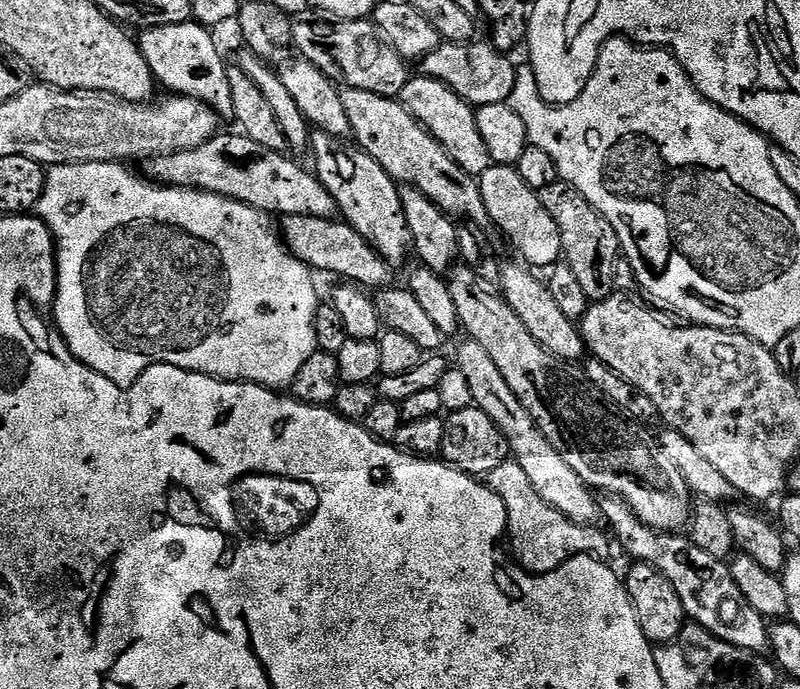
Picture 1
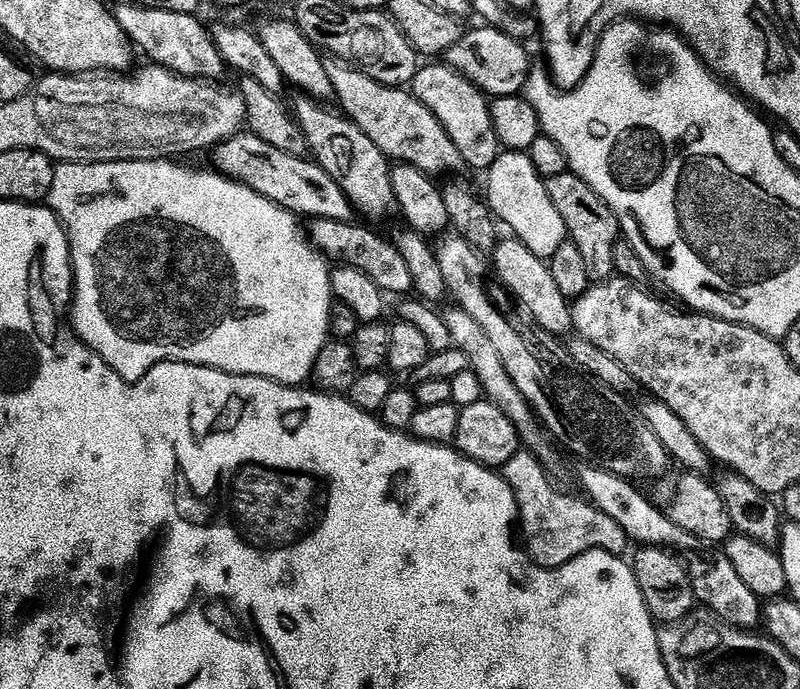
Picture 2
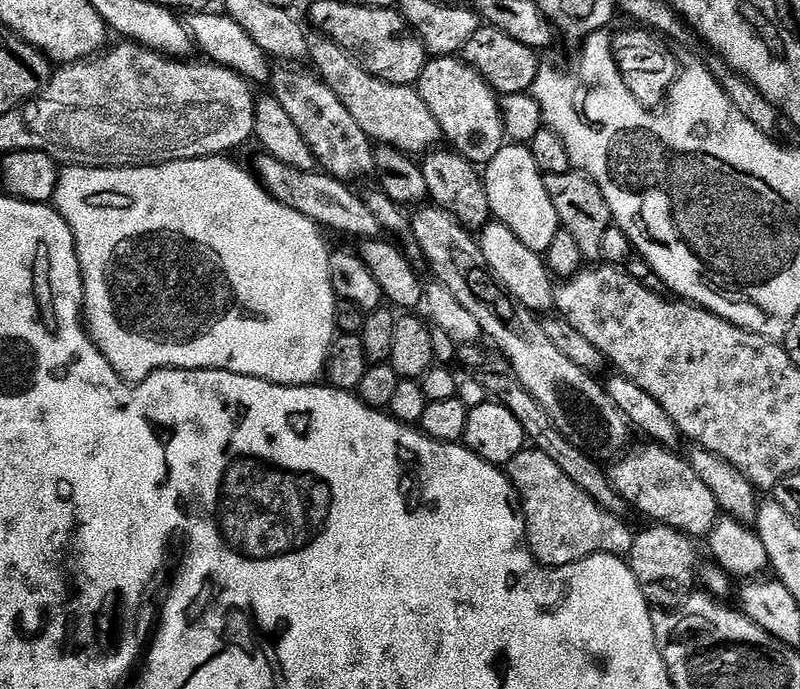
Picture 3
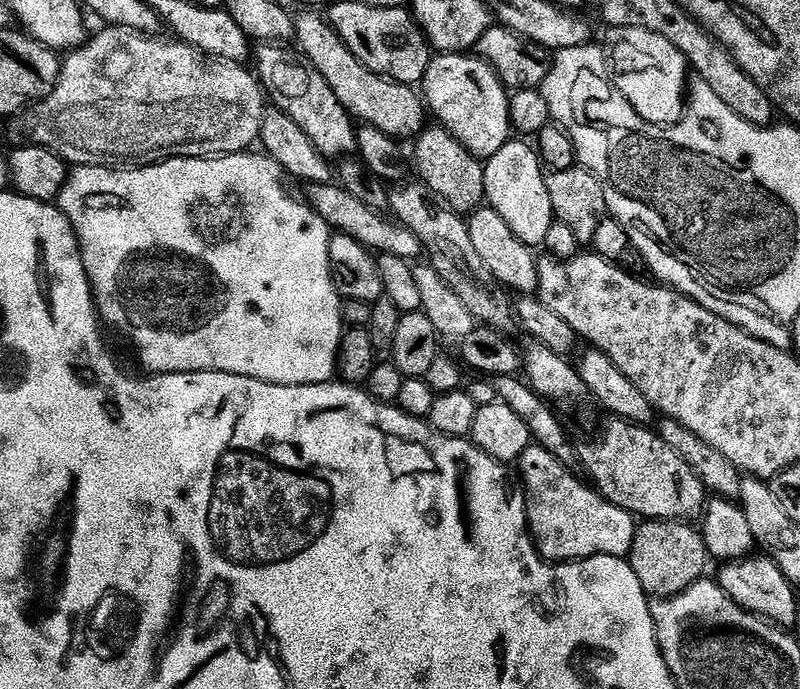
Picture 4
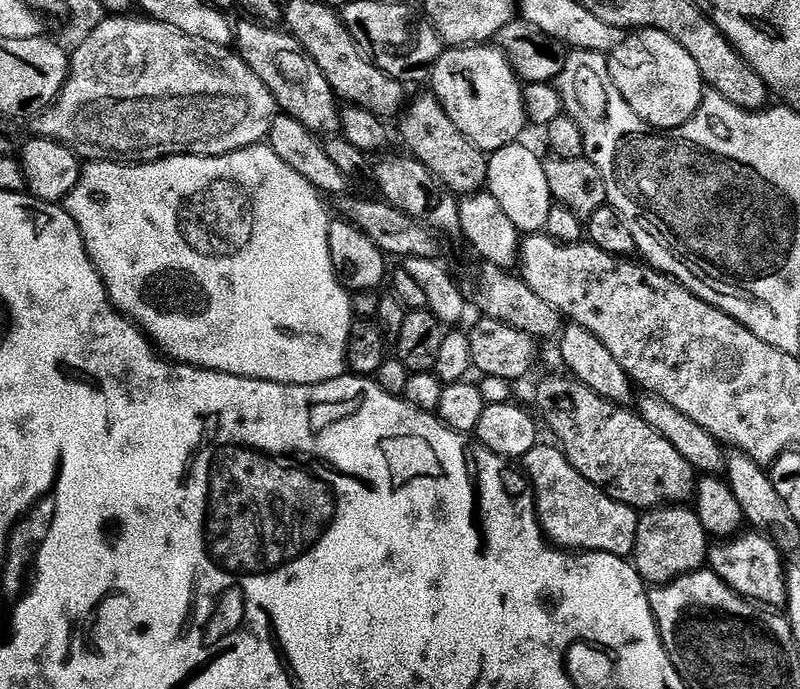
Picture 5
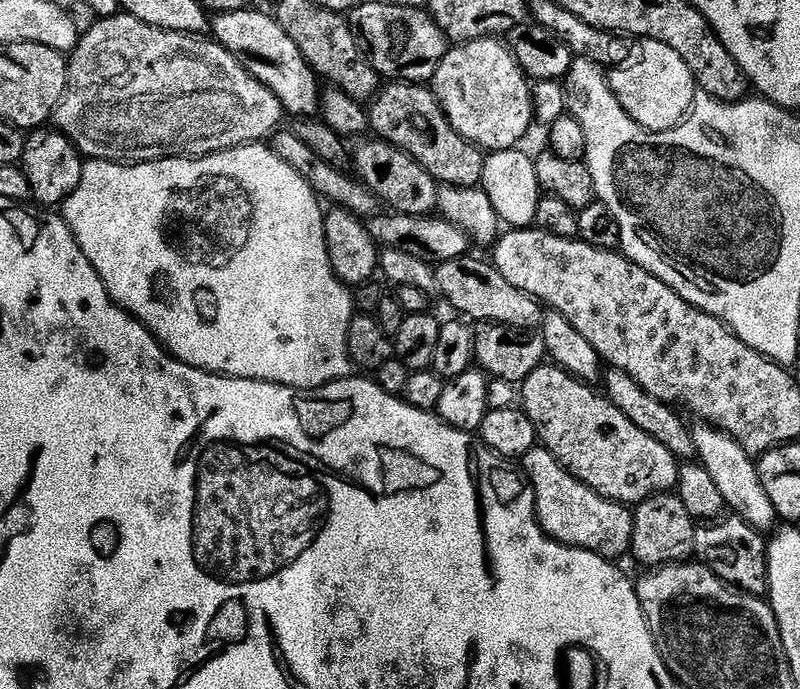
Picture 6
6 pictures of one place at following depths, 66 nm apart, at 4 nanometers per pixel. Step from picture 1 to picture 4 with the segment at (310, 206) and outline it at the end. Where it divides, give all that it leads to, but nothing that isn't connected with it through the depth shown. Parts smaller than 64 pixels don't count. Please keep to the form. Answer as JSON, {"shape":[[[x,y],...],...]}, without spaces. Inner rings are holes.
{"shape":[[[339,183],[313,184],[307,191],[307,203],[311,204],[313,210],[324,219],[329,229],[346,236],[353,236],[364,248],[376,254],[402,258],[409,262],[421,259],[424,247],[418,234],[414,234],[414,230],[410,230],[391,215],[366,206],[366,202],[358,202],[358,198],[354,198],[354,194],[350,194]]]}

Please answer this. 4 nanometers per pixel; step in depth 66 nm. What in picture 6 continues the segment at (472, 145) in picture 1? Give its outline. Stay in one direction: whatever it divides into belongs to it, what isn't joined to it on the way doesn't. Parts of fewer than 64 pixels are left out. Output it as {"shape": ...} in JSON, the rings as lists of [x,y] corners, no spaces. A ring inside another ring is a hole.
{"shape":[[[485,38],[449,47],[430,87],[454,130],[489,153],[517,147],[534,125],[536,107],[530,78],[503,39]]]}

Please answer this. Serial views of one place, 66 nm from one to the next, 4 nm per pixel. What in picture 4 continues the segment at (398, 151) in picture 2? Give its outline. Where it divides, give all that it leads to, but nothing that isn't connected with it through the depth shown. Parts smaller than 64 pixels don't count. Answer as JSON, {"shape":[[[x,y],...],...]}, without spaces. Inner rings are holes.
{"shape":[[[304,12],[301,16],[297,15],[295,21],[294,40],[299,51],[303,52],[306,59],[316,67],[318,74],[326,78],[338,102],[342,102],[342,106],[353,118],[363,125],[370,124],[386,135],[397,138],[405,138],[404,136],[412,138],[424,131],[426,105],[421,93],[415,87],[387,80],[377,72],[369,70],[328,24],[327,15],[320,13],[319,16],[316,12]]]}

